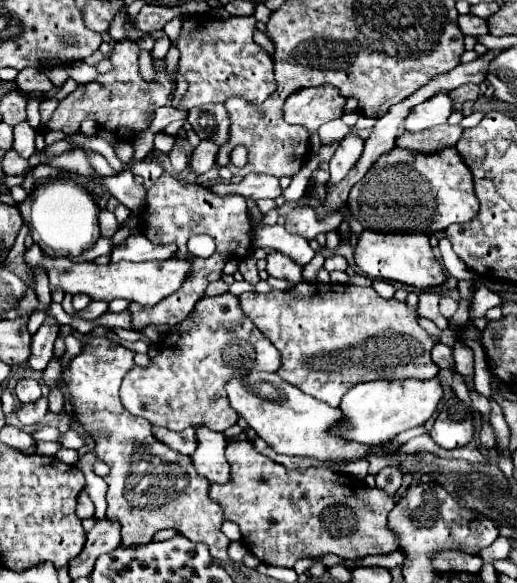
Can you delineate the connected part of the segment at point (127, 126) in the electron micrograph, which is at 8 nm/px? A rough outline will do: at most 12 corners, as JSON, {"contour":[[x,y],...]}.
{"contour":[[119,40],[117,66],[65,96],[49,130],[75,134],[93,114],[133,142],[169,104],[173,82],[139,72],[139,46]]}

